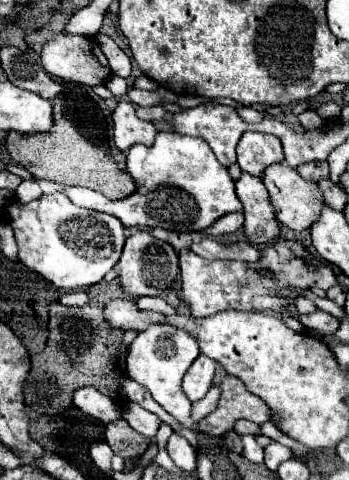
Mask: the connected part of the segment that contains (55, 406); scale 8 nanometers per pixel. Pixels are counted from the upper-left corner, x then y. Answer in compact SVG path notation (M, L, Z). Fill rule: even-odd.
M119 279L111 283L101 281L87 291L89 301L83 307L65 307L61 303L49 305L49 339L47 347L31 357L31 371L23 385L25 405L35 413L55 415L73 403L73 393L79 387L95 387L103 395L109 395L119 407L125 407L127 397L119 381L127 377L125 357L127 349L121 343L123 331L109 329L109 323L103 317L103 307L117 299L129 299L119 287Z

